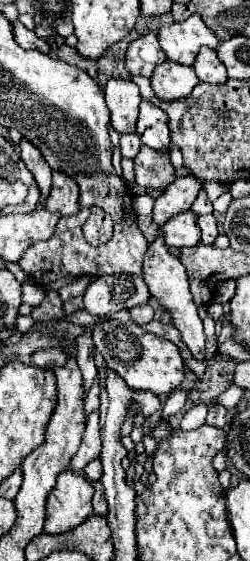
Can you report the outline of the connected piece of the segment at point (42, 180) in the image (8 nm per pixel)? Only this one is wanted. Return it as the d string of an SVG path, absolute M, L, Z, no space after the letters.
M22 137L22 141L20 141L20 157L26 163L26 167L32 171L32 175L34 175L34 179L36 179L40 191L42 191L40 203L44 203L44 197L50 191L50 185L52 185L52 169L50 169L50 165L46 163L46 159L38 151L38 147L32 145L26 137Z

